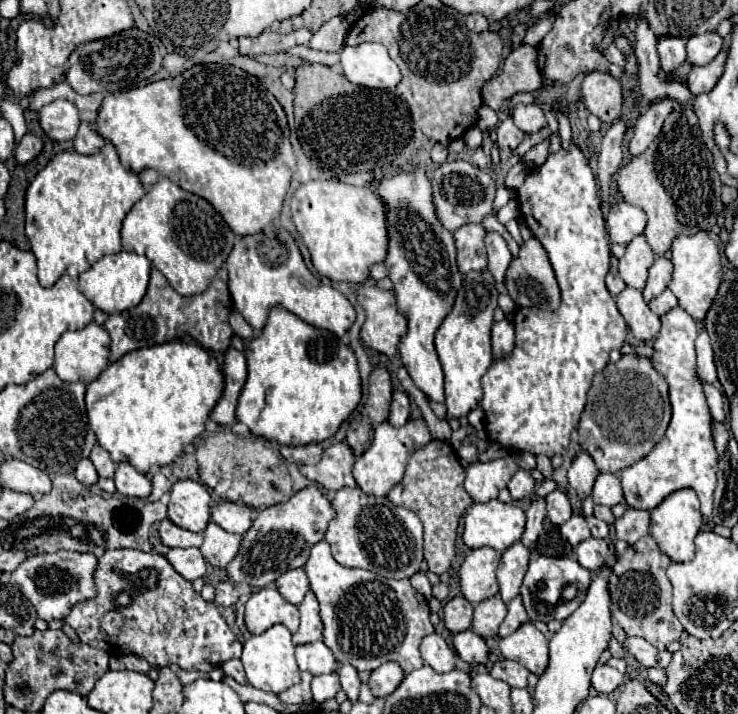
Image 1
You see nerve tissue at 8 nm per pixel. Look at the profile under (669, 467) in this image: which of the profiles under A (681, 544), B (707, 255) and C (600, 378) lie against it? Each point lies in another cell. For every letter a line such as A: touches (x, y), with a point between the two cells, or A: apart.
A: touches (696, 495)
B: touches (689, 314)
C: touches (668, 422)

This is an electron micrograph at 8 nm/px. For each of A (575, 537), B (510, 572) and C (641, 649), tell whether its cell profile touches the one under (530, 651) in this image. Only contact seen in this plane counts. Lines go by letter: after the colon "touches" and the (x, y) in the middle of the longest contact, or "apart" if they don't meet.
A: apart
B: apart
C: apart

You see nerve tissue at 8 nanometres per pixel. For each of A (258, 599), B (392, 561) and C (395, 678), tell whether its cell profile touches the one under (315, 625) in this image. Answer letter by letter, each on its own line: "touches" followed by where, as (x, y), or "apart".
A: touches (299, 620)
B: apart
C: apart

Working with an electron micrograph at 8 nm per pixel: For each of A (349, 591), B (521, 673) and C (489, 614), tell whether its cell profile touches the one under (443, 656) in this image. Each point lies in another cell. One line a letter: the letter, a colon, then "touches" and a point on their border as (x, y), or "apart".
A: touches (419, 646)
B: apart
C: apart

